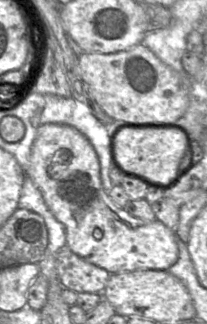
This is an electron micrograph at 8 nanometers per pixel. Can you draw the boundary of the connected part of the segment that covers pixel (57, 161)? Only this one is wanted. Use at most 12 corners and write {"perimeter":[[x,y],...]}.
{"perimeter":[[38,128],[27,170],[66,246],[109,274],[167,271],[175,231],[103,189],[77,129]]}

